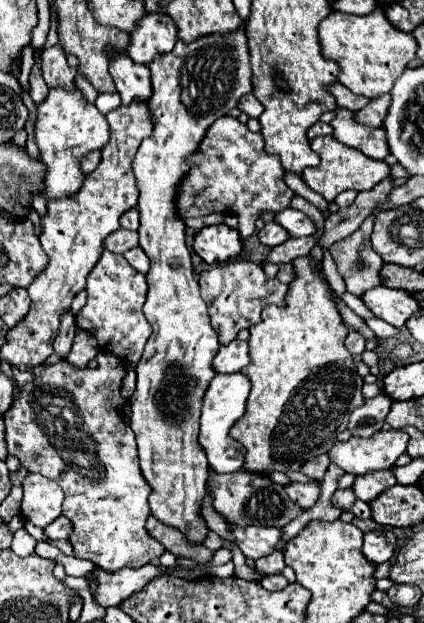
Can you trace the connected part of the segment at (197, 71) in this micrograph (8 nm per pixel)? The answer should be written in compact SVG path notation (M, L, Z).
M239 28L231 34L203 36L193 44L185 44L177 40L175 48L167 54L155 56L149 64L151 70L151 86L153 96L149 98L149 108L155 116L155 130L151 138L145 138L139 146L139 152L133 160L133 172L139 186L139 246L151 260L151 268L147 272L149 294L145 302L145 316L153 326L153 334L147 340L143 350L143 358L139 360L137 372L137 388L131 396L131 430L135 432L137 452L139 452L139 468L147 484L151 486L149 508L151 514L163 524L179 530L185 540L191 544L203 544L209 528L201 518L201 506L205 498L205 482L209 476L209 466L205 452L197 444L199 434L199 416L205 388L209 386L213 374L211 360L219 352L219 340L209 324L207 304L199 294L199 284L191 266L191 252L185 244L185 224L175 214L175 192L181 176L189 170L189 156L195 154L201 136L205 136L207 128L231 108L237 106L237 100L249 94L251 88L251 64L249 64L249 48L245 28Z

